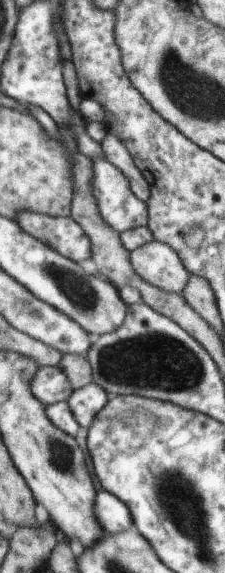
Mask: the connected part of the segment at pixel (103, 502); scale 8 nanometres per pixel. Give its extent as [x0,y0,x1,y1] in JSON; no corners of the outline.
[94,489,133,533]

